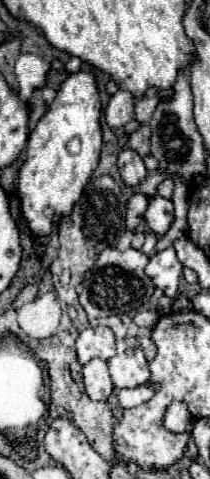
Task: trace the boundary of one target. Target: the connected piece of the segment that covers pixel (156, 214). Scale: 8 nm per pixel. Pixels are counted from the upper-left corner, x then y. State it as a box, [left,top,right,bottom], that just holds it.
[143,196,173,236]

